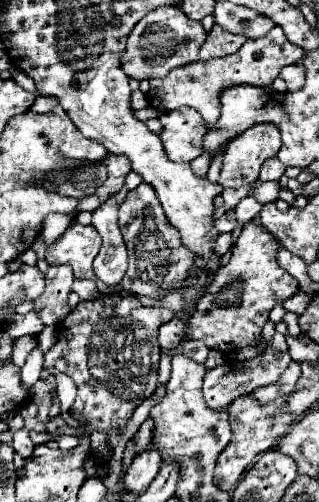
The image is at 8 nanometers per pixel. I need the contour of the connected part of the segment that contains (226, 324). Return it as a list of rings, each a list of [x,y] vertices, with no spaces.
[[[254,222],[244,224],[228,264],[216,272],[210,286],[206,286],[204,296],[198,300],[196,312],[188,322],[190,340],[200,340],[214,350],[228,348],[228,344],[244,348],[256,342],[270,310],[298,292],[298,280],[276,262],[278,246],[280,242],[264,226]]]

